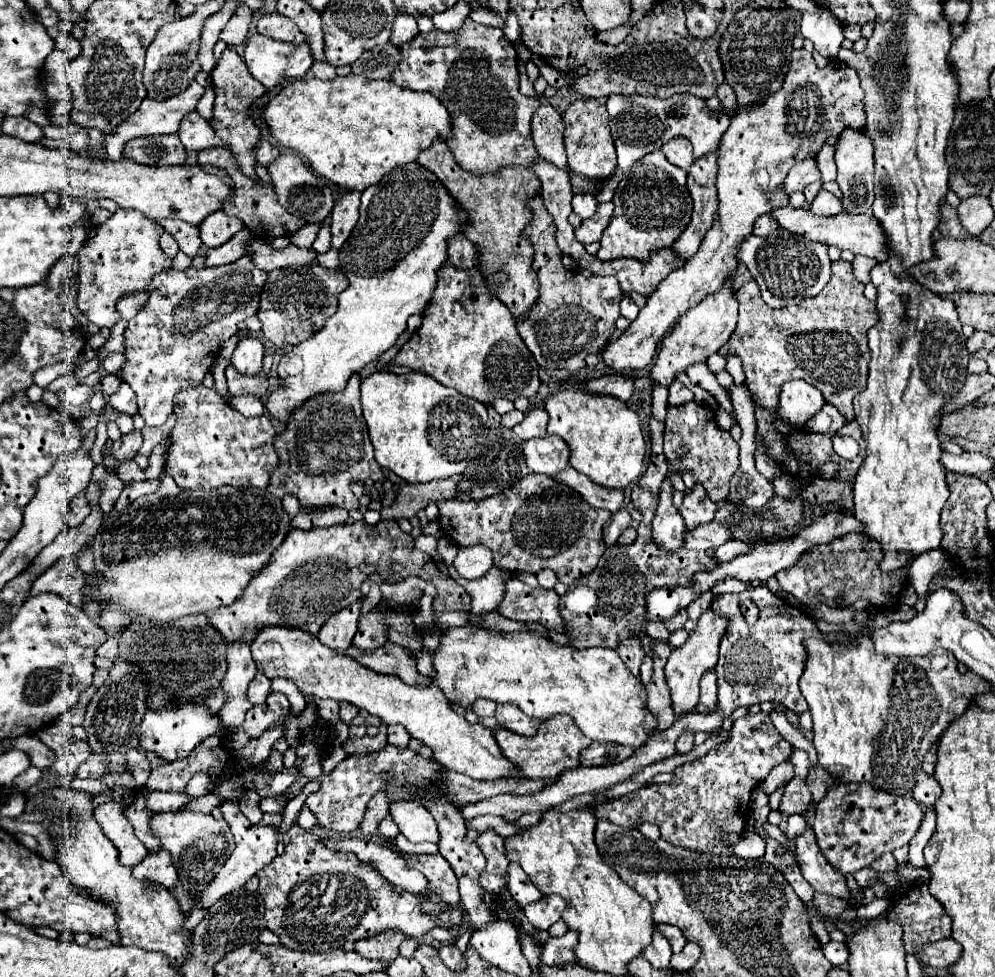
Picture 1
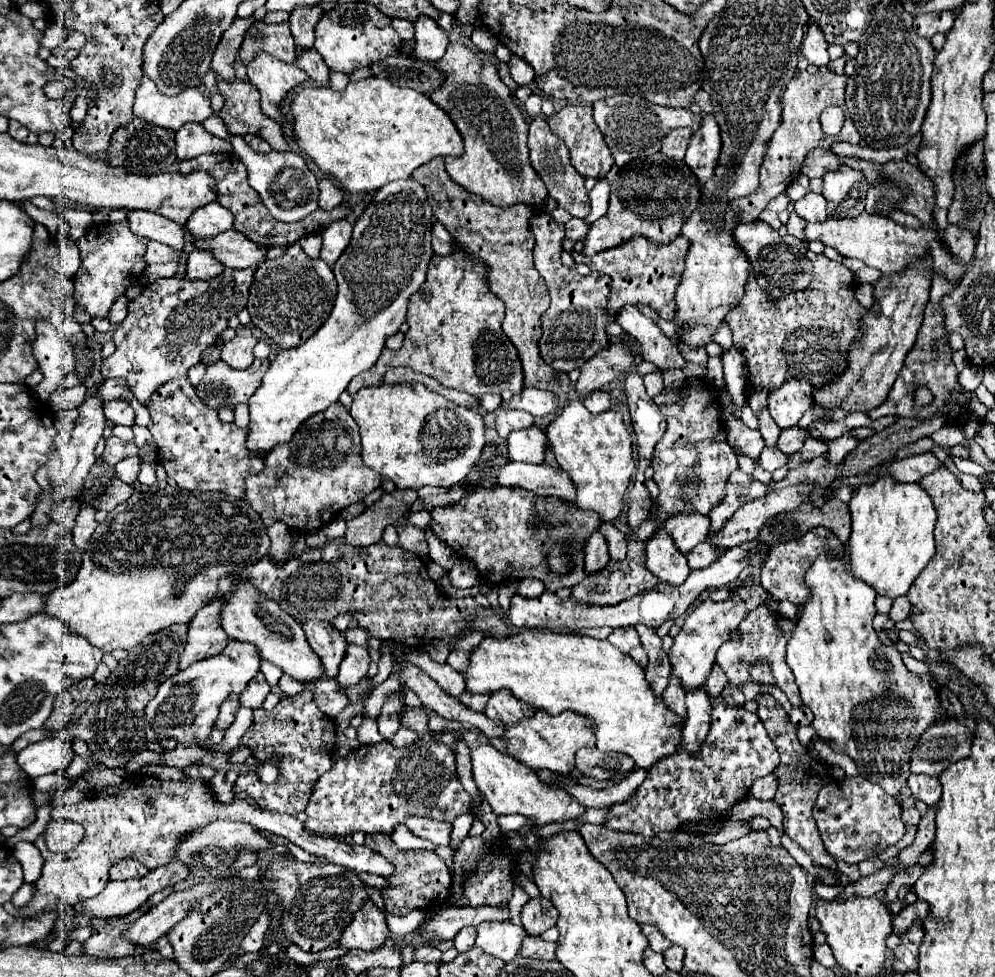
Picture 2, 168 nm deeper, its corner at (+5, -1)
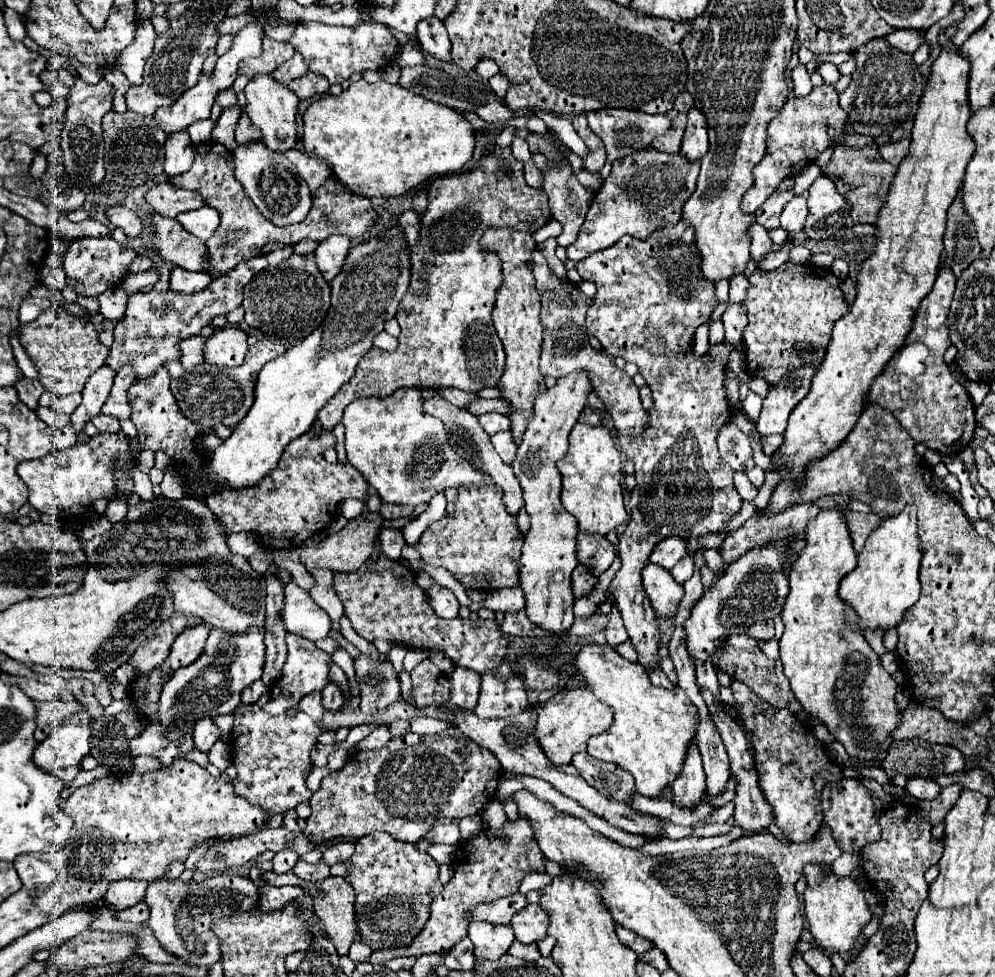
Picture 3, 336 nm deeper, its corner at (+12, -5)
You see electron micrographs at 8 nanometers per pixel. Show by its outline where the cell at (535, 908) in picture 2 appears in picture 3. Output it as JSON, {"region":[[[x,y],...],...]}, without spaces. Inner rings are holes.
{"region":[[[528,904],[528,908],[520,910],[510,926],[514,928],[514,936],[522,944],[538,944],[546,938],[548,914],[538,904]]]}

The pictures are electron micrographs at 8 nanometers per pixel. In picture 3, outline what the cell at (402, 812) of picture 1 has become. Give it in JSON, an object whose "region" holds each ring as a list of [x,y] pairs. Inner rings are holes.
{"region":[[[448,824],[448,826],[434,826],[426,838],[432,842],[432,844],[450,844],[450,846],[456,846],[462,836],[460,836],[460,828],[456,824]]]}

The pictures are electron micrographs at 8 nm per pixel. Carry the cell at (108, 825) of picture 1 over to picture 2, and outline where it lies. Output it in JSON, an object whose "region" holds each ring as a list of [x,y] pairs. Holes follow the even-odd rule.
{"region":[[[117,860],[113,862],[109,876],[111,880],[129,880],[129,878],[141,878],[145,876],[149,870],[139,864],[139,860]]]}

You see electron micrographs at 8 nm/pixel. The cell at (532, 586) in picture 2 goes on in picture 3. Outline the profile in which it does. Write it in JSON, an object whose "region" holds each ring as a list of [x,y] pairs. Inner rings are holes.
{"region":[[[500,588],[496,592],[490,592],[484,600],[484,606],[490,610],[500,612],[518,612],[524,608],[524,594],[520,588]]]}

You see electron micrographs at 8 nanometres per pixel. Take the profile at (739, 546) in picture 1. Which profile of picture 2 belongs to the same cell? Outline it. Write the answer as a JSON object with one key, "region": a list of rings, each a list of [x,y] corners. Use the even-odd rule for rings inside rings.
{"region":[[[703,542],[703,544],[697,544],[691,552],[687,552],[687,562],[691,570],[699,570],[699,568],[707,568],[709,564],[713,564],[719,556],[721,556],[719,548]]]}

